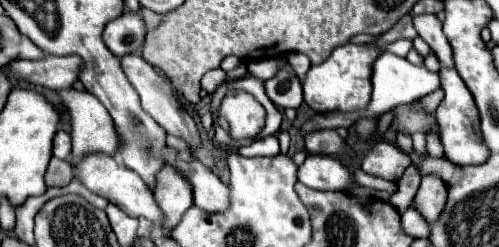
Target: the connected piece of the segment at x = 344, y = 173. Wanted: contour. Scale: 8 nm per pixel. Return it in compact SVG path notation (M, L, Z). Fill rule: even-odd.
M308 155L298 169L298 179L318 191L344 191L348 185L358 185L350 169L328 155Z

